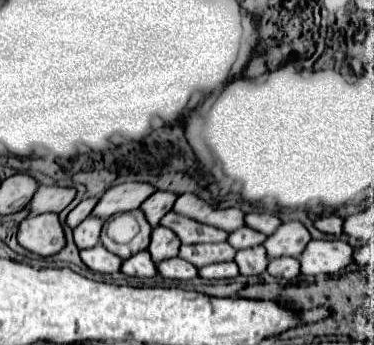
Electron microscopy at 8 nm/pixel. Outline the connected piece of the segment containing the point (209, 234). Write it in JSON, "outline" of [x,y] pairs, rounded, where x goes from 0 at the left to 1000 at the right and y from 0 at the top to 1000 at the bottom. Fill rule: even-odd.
{"outline":[[[449,614],[433,638],[428,655],[444,655],[465,667],[481,690],[487,707],[535,707],[535,701],[604,701],[610,678],[599,667],[583,667],[572,655],[535,649],[513,632],[481,626],[471,614]]]}

